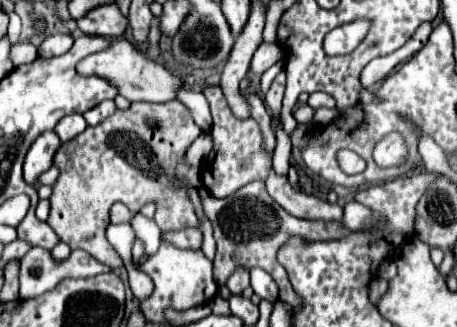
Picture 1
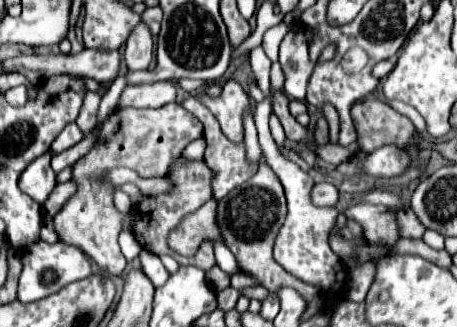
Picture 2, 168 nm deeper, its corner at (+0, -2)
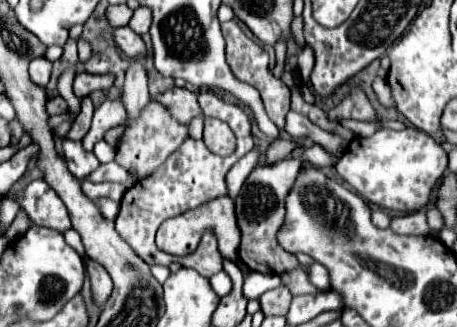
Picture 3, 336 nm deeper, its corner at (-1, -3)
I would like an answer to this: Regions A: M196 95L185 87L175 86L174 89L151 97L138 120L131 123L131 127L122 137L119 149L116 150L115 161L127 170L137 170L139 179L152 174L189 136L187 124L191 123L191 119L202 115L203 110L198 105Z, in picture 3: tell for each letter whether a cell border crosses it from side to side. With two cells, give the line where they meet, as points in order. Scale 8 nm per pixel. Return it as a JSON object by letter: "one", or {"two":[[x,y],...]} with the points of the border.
{"A":{"two":[[151,100],[159,102],[172,118],[186,125]]}}

